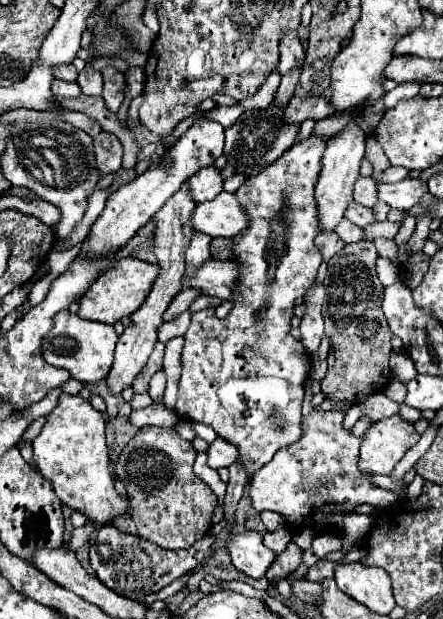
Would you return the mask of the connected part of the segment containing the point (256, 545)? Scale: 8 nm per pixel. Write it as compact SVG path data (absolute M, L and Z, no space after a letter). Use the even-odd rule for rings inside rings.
M254 530L242 532L242 534L232 534L228 538L226 544L232 564L236 566L236 570L244 572L246 576L258 580L266 574L268 566L272 564L272 560L276 558L274 552L270 552L264 544L262 544L262 536Z

